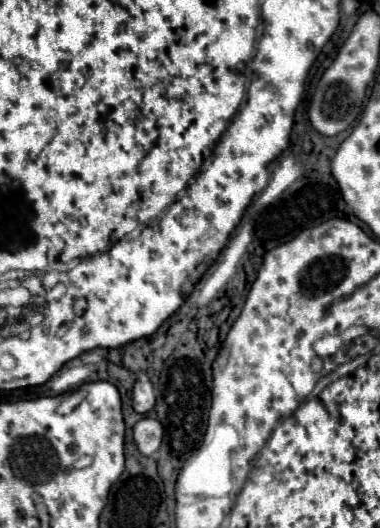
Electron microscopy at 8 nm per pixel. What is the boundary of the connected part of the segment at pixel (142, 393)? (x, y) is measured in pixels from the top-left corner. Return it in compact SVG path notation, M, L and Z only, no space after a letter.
M139 376L133 386L133 410L139 414L147 414L155 406L153 384L147 376Z

